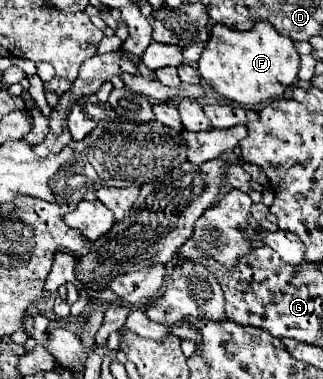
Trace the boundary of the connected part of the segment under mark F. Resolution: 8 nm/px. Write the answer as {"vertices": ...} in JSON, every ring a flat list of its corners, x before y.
{"vertices":[[260,21,244,33,214,25,198,61,198,71,202,79,222,97,242,105,258,105,266,99,282,97,286,93,286,89,296,81,298,63,300,55,294,47,294,41,280,35,270,23]]}

